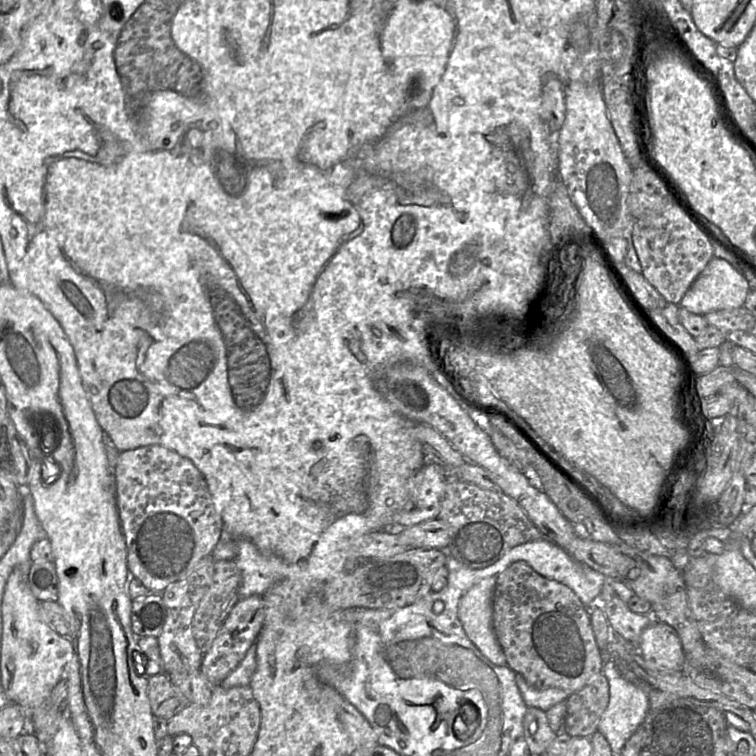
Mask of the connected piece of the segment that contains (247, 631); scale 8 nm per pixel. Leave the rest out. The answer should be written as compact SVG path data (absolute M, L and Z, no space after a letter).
M253 595L248 598L240 599L234 606L226 620L224 621L217 637L211 648L203 655L200 670L206 676L208 681L213 685L219 685L244 659L251 645L256 642L257 637L262 629L265 618L264 601L260 595Z

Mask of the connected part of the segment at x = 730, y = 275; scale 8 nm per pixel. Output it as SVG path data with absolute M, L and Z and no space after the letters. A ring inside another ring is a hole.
M713 257L692 283L678 306L698 315L744 306L750 291L747 279L724 259Z

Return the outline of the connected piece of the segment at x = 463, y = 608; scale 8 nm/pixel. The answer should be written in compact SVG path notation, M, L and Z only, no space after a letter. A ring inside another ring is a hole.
M497 576L487 577L471 587L460 599L458 618L471 642L496 666L505 666L506 657L493 629L493 597Z

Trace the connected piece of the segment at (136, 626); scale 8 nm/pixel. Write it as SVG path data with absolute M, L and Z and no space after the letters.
M150 593L132 600L131 627L137 638L156 637L163 631L166 607L161 593Z

